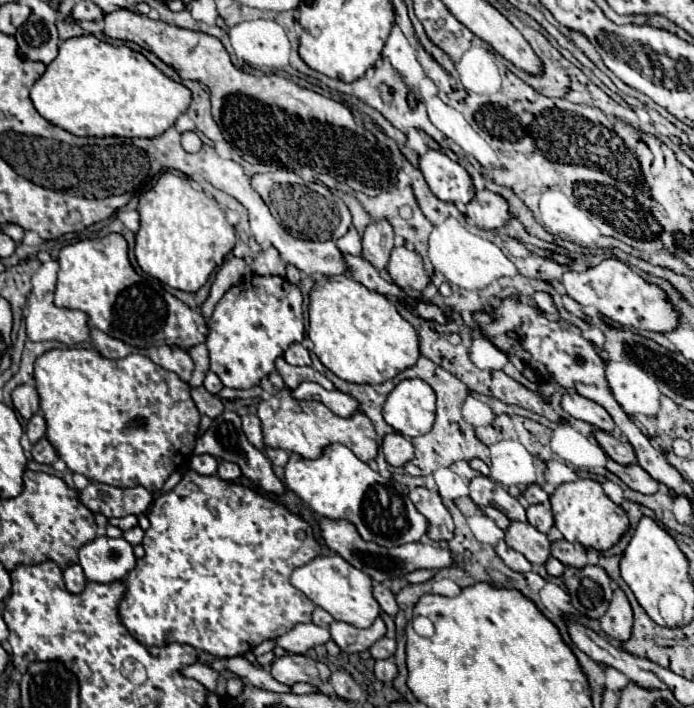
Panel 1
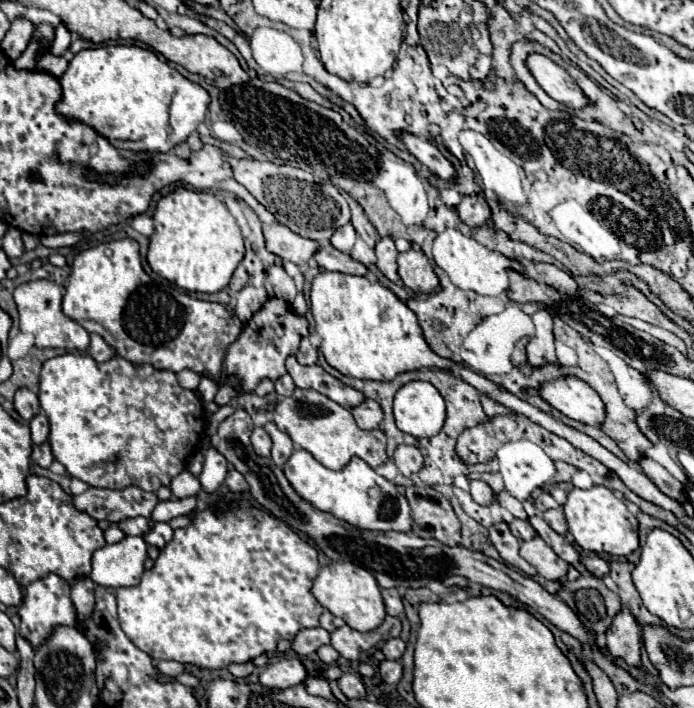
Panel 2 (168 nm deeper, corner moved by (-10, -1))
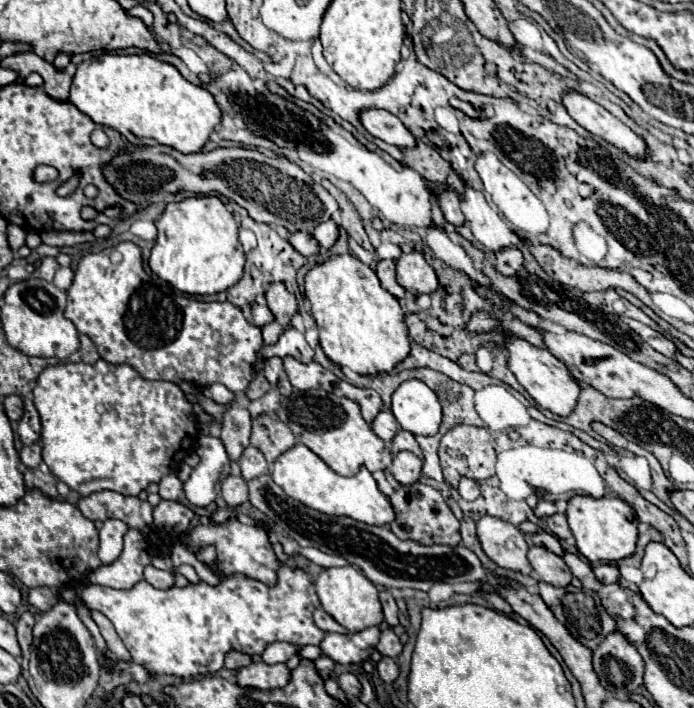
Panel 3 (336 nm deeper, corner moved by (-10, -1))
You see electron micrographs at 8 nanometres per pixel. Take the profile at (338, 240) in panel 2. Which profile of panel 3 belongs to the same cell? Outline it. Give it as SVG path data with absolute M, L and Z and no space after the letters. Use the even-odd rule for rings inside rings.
M326 220L326 222L320 222L314 230L312 230L312 236L316 238L318 246L322 250L328 250L334 242L336 242L336 222L334 220Z

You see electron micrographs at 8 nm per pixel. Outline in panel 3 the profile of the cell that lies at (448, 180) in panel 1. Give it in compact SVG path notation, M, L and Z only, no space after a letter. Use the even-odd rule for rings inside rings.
M362 110L358 118L374 138L384 140L386 144L394 144L398 148L412 148L416 142L414 136L404 128L404 124L400 124L400 120L388 110Z

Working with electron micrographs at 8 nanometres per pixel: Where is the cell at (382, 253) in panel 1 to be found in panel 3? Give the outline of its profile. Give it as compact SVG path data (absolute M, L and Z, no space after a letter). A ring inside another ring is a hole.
M380 260L378 262L378 268L376 268L376 274L380 278L380 284L386 292L390 292L394 298L404 298L406 290L396 282L396 266L394 266L394 260Z

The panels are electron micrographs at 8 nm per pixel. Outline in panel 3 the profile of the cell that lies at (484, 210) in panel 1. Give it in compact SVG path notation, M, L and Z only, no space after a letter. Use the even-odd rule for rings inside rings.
M438 190L438 204L440 204L440 210L444 214L444 218L454 224L454 226L462 226L464 224L464 214L460 210L460 200L458 200L458 192L456 190Z

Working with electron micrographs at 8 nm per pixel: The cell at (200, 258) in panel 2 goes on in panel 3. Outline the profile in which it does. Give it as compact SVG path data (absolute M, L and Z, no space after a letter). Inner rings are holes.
M192 196L170 202L156 222L158 238L148 260L152 272L186 294L218 294L244 274L245 252L238 242L238 224L216 196Z

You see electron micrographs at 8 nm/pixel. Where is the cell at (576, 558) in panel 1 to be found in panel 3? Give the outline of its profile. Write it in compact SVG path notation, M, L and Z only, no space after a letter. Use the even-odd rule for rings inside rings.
M598 564L598 566L594 566L594 574L604 584L614 584L620 578L620 572L614 564Z

